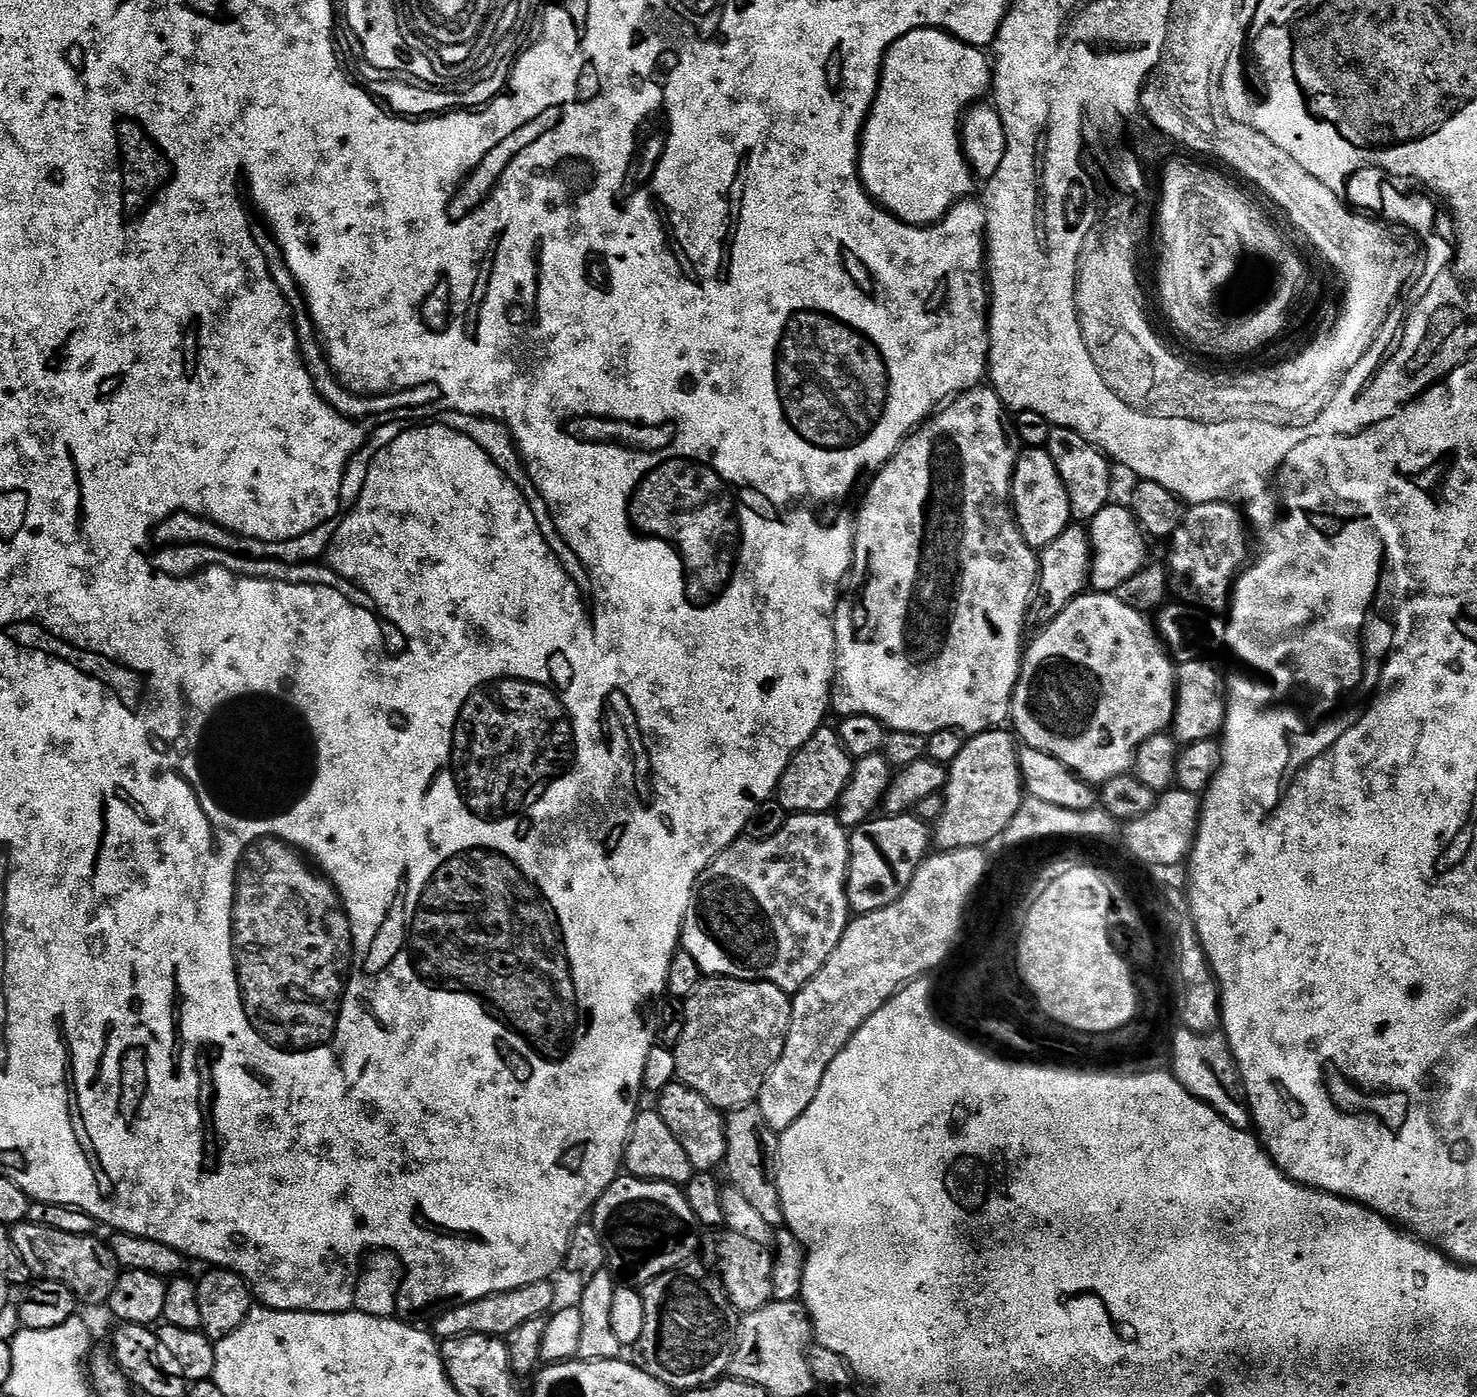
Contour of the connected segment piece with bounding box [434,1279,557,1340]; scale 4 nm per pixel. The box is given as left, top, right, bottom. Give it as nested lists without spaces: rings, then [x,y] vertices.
[[[551,1279],[539,1280],[530,1282],[530,1286],[522,1286],[518,1290],[499,1292],[469,1304],[457,1304],[456,1307],[449,1308],[435,1317],[435,1335],[444,1340],[474,1334],[507,1338],[514,1330],[518,1330],[518,1326],[530,1322],[530,1318],[547,1317],[553,1311],[557,1301],[555,1302],[556,1292],[552,1289],[552,1283]]]

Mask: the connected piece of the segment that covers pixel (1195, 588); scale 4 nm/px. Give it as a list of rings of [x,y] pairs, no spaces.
[[[1222,501],[1191,505],[1184,513],[1183,524],[1170,537],[1166,567],[1171,583],[1180,587],[1179,599],[1183,603],[1213,614],[1229,607],[1236,577],[1250,560],[1248,532],[1236,508],[1235,503]]]

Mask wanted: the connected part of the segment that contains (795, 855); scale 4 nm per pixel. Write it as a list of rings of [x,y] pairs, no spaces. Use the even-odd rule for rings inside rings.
[[[792,814],[782,826],[782,830],[778,830],[778,834],[774,834],[774,838],[766,838],[765,840],[741,838],[736,840],[726,850],[722,850],[722,854],[714,857],[712,863],[708,865],[708,869],[700,875],[696,890],[692,894],[692,901],[686,910],[682,933],[683,951],[689,952],[694,957],[694,962],[698,962],[705,977],[725,976],[735,980],[765,980],[789,994],[800,992],[802,986],[806,986],[806,982],[810,978],[814,978],[814,974],[818,974],[818,970],[822,970],[822,966],[826,966],[826,958],[830,958],[830,954],[834,954],[834,946],[838,946],[838,942],[842,942],[842,934],[848,929],[850,923],[848,906],[849,839],[849,833],[841,826],[835,815],[806,814],[801,816]]]

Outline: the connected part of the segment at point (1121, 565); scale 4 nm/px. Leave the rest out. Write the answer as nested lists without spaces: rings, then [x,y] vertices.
[[[1110,502],[1090,521],[1092,534],[1092,575],[1090,584],[1097,592],[1119,593],[1122,582],[1134,578],[1149,563],[1146,533],[1141,528],[1131,507],[1124,508],[1117,502]]]

